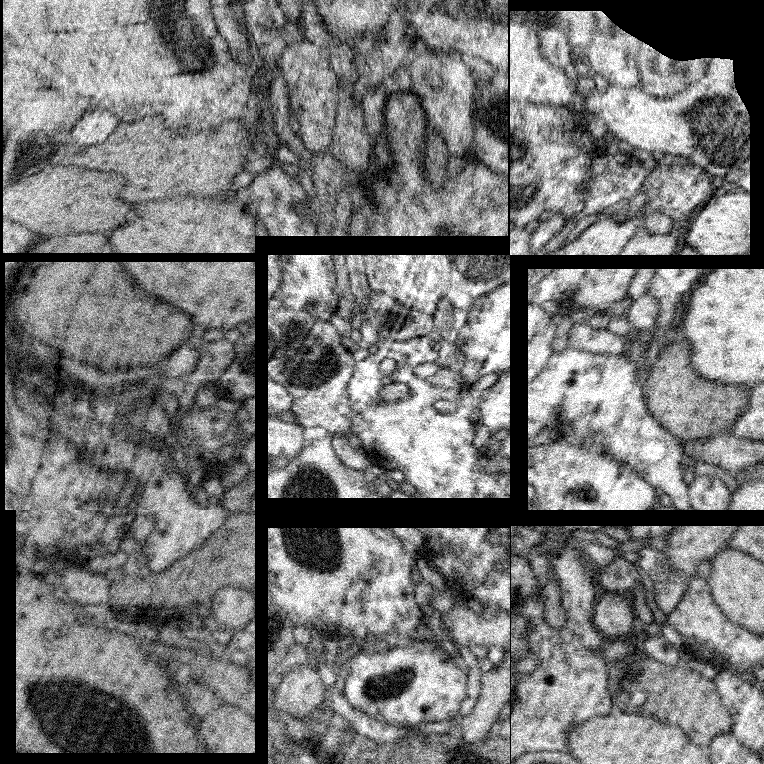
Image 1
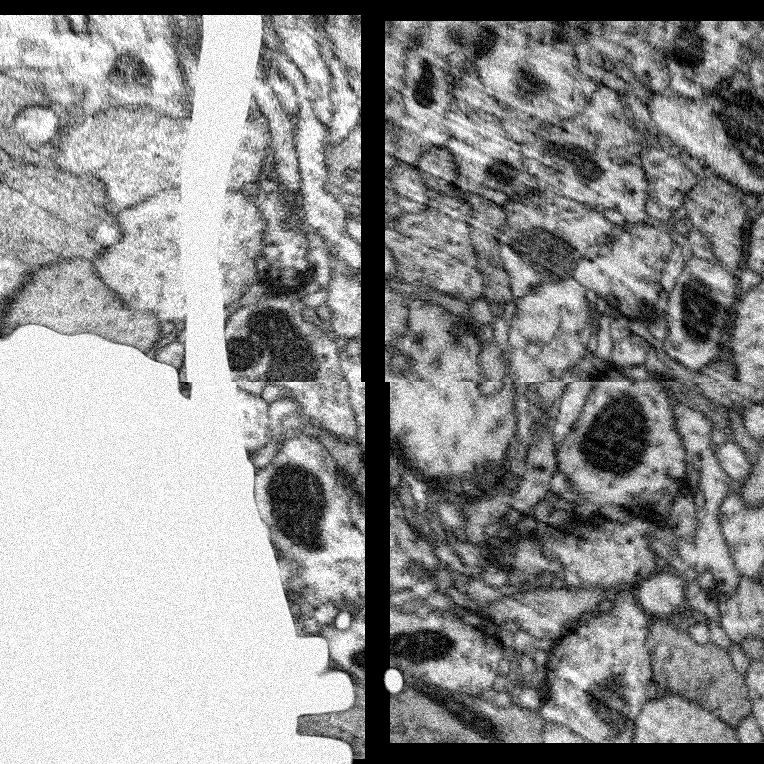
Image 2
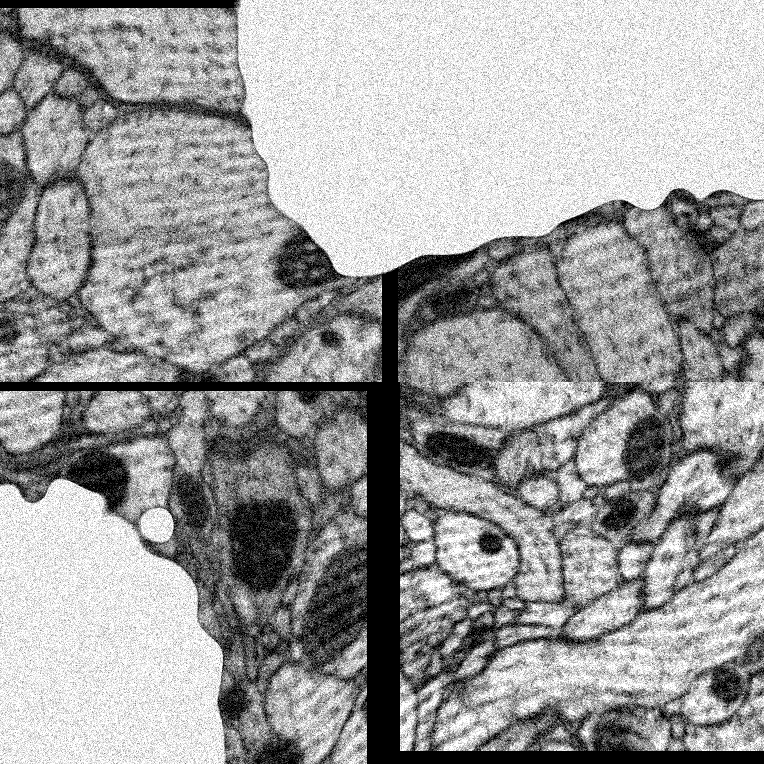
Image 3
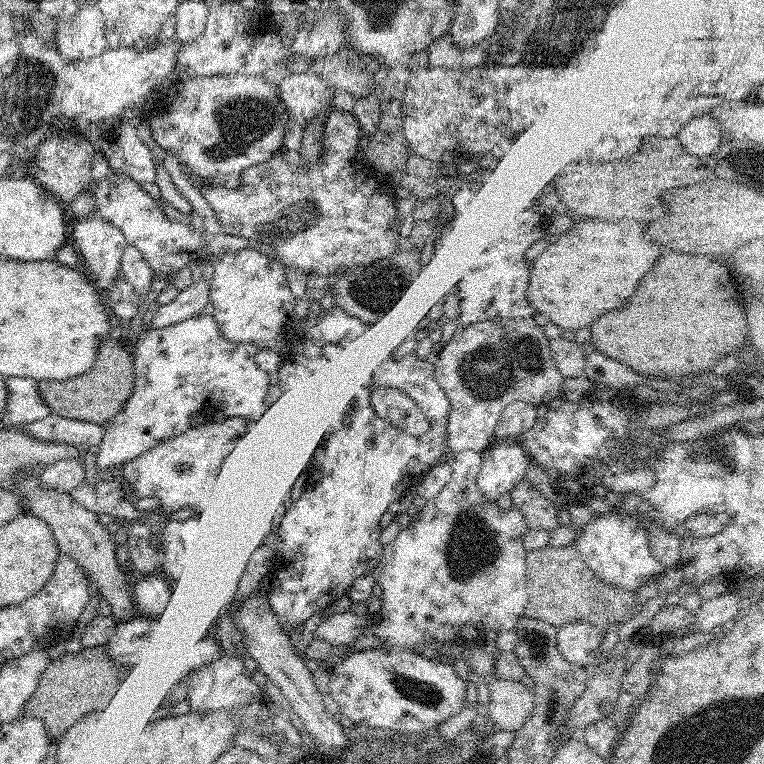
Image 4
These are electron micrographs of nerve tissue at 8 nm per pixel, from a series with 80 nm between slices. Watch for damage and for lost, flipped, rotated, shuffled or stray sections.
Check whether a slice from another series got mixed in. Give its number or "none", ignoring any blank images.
3

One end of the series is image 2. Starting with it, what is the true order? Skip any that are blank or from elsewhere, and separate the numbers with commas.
2, 1, 4

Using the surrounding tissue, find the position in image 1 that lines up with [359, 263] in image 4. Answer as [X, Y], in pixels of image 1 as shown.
[404, 296]

